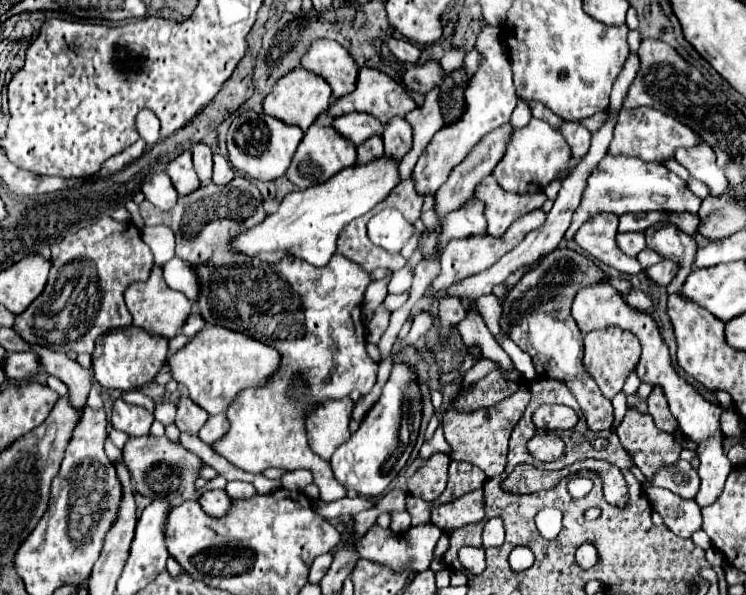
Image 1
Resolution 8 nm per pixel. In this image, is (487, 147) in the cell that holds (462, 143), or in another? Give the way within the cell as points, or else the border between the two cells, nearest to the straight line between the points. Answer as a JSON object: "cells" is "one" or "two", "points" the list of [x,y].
{"cells":"two","points":[[459,163],[466,158],[470,150],[473,150],[473,147],[482,138],[486,137],[486,134],[490,134],[492,130],[497,130]]}

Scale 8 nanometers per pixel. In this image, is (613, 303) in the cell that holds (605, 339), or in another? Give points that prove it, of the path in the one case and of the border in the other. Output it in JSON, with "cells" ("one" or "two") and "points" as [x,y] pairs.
{"cells":"two","points":[[583,335],[594,330],[609,327],[618,327],[634,334],[641,344],[640,361],[636,366],[635,373]]}

